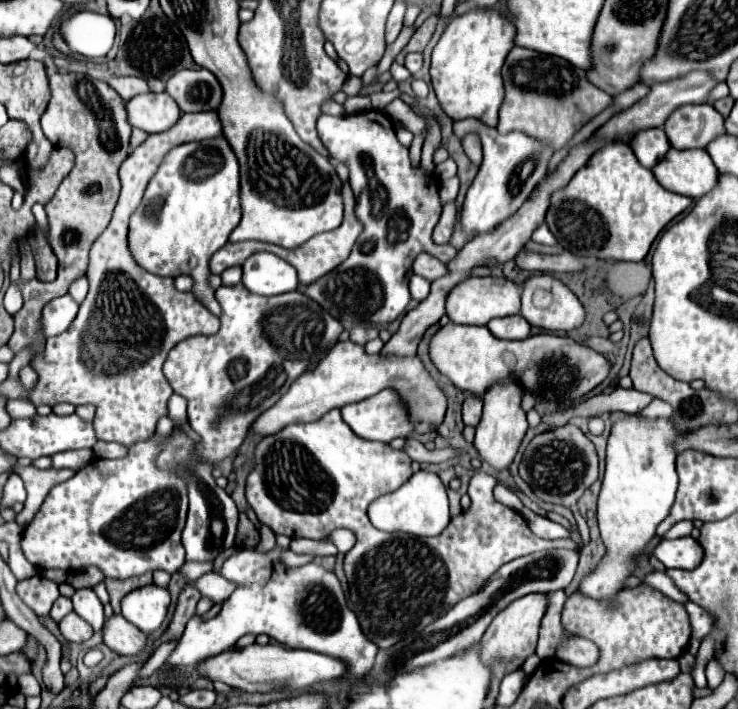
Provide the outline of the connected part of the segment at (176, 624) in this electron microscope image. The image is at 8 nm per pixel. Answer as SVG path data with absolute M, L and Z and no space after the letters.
M186 585L184 591L180 593L180 599L178 599L178 605L176 605L176 611L174 611L174 619L172 619L168 631L164 633L164 637L162 637L156 645L164 643L166 639L170 639L170 637L174 637L174 635L182 635L188 619L194 615L194 609L196 609L196 603L198 603L198 601L200 601L200 593L198 593L194 587Z

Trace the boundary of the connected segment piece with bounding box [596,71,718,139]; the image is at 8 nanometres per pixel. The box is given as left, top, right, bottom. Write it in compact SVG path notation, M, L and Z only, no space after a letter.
M692 71L686 77L678 77L678 79L670 79L670 81L662 81L662 83L654 83L650 87L650 93L640 99L638 103L634 103L630 109L624 109L622 113L616 113L608 123L604 123L596 133L600 133L600 137L620 137L624 133L632 133L632 131L642 131L648 127L662 127L664 121L670 117L670 113L674 109L678 109L680 105L688 105L688 103L708 103L712 89L718 85L718 81L708 73L708 71Z

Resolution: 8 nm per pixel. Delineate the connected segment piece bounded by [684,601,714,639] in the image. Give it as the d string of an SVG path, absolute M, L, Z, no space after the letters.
M686 601L684 603L688 615L690 615L690 625L692 625L692 637L696 639L702 639L704 635L708 635L714 627L714 621L712 621L712 615L708 611L704 611L700 605L692 603L692 601Z

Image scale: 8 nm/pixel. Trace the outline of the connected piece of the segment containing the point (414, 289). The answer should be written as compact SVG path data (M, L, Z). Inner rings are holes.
M412 275L410 277L410 293L412 293L412 299L424 301L430 293L430 281L422 275Z

